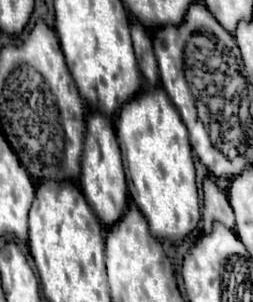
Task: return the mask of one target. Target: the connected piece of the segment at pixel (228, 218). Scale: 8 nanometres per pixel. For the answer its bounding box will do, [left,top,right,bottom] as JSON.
[202,180,234,234]

